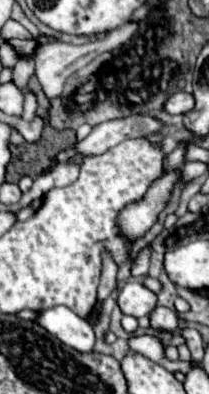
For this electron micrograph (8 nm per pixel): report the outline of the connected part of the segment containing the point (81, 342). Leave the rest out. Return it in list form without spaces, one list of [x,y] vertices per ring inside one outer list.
[[[51,307],[51,309],[39,311],[35,317],[35,323],[39,323],[43,329],[55,335],[61,343],[81,353],[93,351],[95,335],[93,335],[91,323],[75,315],[69,307]]]

